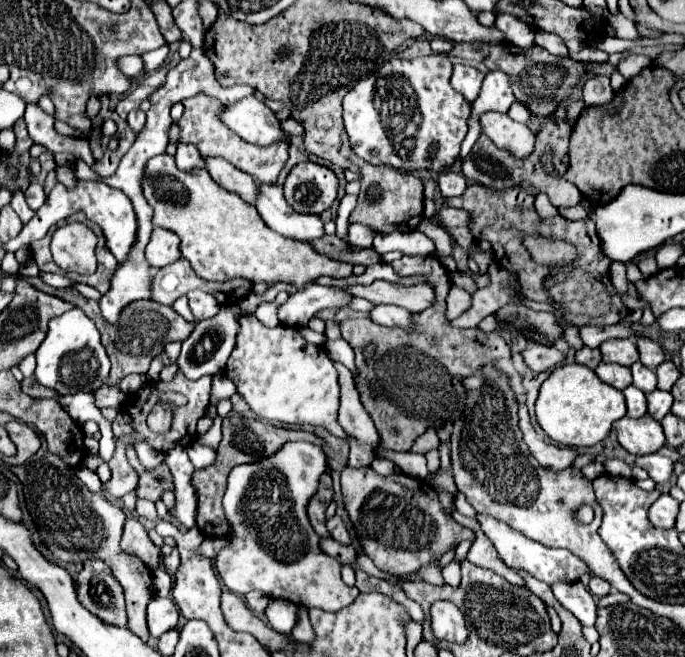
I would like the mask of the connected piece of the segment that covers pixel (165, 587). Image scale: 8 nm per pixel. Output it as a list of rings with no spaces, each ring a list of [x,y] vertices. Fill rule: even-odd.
[[[164,568],[154,570],[154,588],[156,588],[156,594],[158,594],[158,596],[170,596],[172,576],[170,576]]]

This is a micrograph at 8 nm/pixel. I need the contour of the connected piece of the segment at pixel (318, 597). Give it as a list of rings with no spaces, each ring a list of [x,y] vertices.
[[[304,441],[287,442],[274,456],[236,466],[230,472],[224,512],[232,524],[232,536],[228,536],[230,546],[222,548],[214,560],[215,569],[230,592],[244,596],[250,590],[258,590],[271,598],[284,596],[298,606],[328,612],[340,610],[356,600],[360,594],[358,588],[342,582],[342,564],[320,550],[320,536],[306,516],[306,504],[327,470],[327,461],[320,446]]]

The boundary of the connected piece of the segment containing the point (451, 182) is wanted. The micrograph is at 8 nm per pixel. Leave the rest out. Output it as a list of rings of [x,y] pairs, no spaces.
[[[448,170],[448,172],[442,172],[442,174],[440,174],[438,186],[440,186],[440,192],[442,192],[446,198],[462,196],[462,194],[464,194],[464,188],[466,188],[466,178],[464,178],[462,174],[456,174],[456,172]]]

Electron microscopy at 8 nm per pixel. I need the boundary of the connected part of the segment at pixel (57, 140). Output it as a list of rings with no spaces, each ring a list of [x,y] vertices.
[[[30,104],[24,114],[24,122],[28,126],[28,134],[36,144],[46,146],[52,154],[70,152],[74,158],[84,160],[88,166],[94,166],[96,160],[88,148],[88,140],[68,138],[54,132],[54,118],[48,116],[38,104]]]

